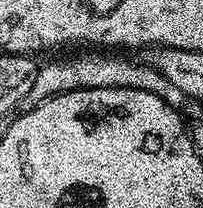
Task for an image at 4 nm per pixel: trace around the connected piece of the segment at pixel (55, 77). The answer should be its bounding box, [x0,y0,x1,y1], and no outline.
[23,53,186,109]

